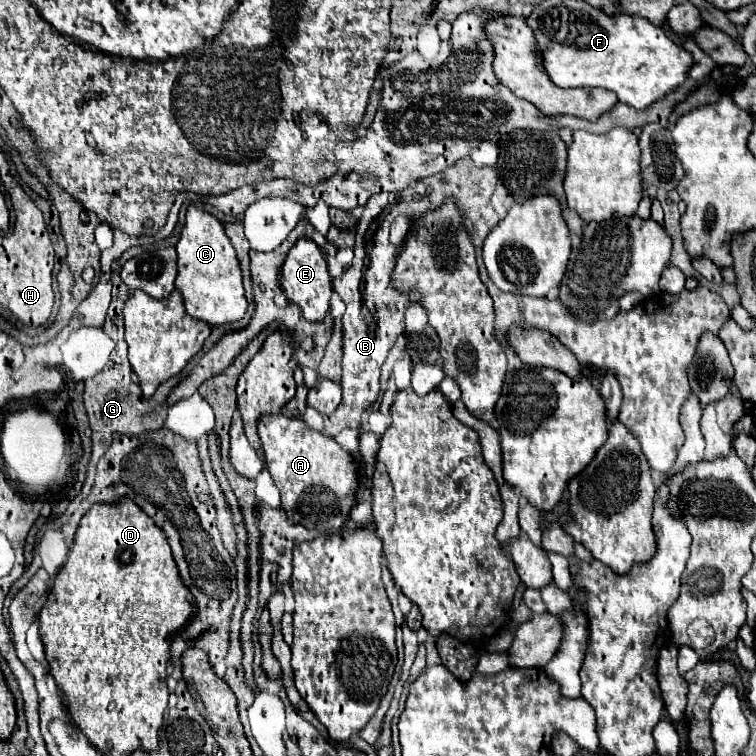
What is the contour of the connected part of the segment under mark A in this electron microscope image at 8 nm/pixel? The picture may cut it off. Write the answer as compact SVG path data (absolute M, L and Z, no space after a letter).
M266 414L258 420L258 436L262 440L262 450L266 458L266 468L280 490L282 508L286 510L288 518L296 524L306 526L308 530L318 528L320 532L336 532L348 520L352 506L356 504L356 490L358 490L358 464L354 462L352 454L340 448L334 438L324 436L322 432L310 428L302 418L286 416L286 414Z

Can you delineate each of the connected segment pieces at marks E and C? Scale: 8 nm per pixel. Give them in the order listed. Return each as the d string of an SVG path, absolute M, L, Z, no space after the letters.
M300 238L296 246L288 252L286 262L282 266L282 290L286 292L286 298L302 310L302 316L306 320L320 322L326 318L332 296L332 280L320 248L310 238Z
M194 206L186 212L186 224L176 244L178 250L178 276L176 290L184 296L186 312L212 326L240 320L246 314L248 302L242 286L242 270L230 238L224 232L222 222Z

